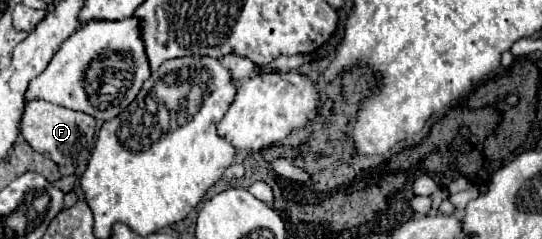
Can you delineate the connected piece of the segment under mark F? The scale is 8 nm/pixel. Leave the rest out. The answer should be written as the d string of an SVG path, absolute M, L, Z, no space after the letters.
M29 100L25 104L21 120L21 134L33 150L37 150L43 156L49 156L61 168L77 168L79 164L85 164L91 156L95 144L95 118L45 100Z

